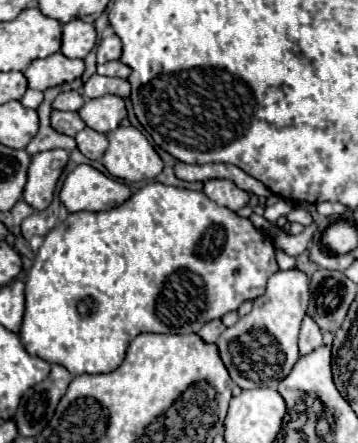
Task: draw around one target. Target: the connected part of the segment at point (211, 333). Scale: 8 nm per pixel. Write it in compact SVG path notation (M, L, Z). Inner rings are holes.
M215 320L215 322L207 322L207 326L203 326L203 330L199 330L199 336L201 336L203 342L215 344L223 330L225 330L223 322L221 322L221 320Z

